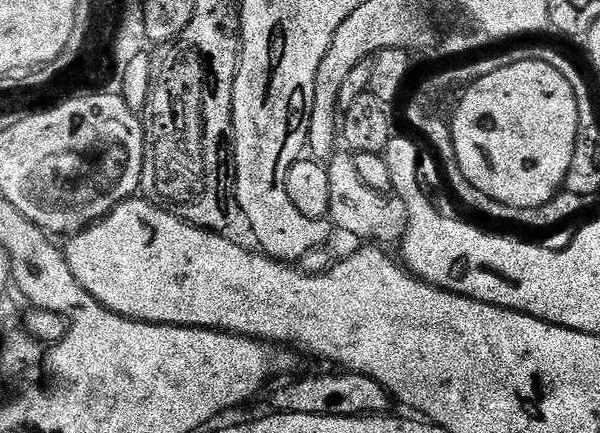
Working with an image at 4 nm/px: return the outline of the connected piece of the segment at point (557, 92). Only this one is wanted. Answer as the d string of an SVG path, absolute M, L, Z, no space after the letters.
M525 60L489 72L489 76L470 83L463 92L450 124L457 164L461 164L465 180L469 180L477 192L485 192L485 196L509 208L537 208L553 200L553 196L564 189L574 145L578 142L577 96L569 80L549 64Z

